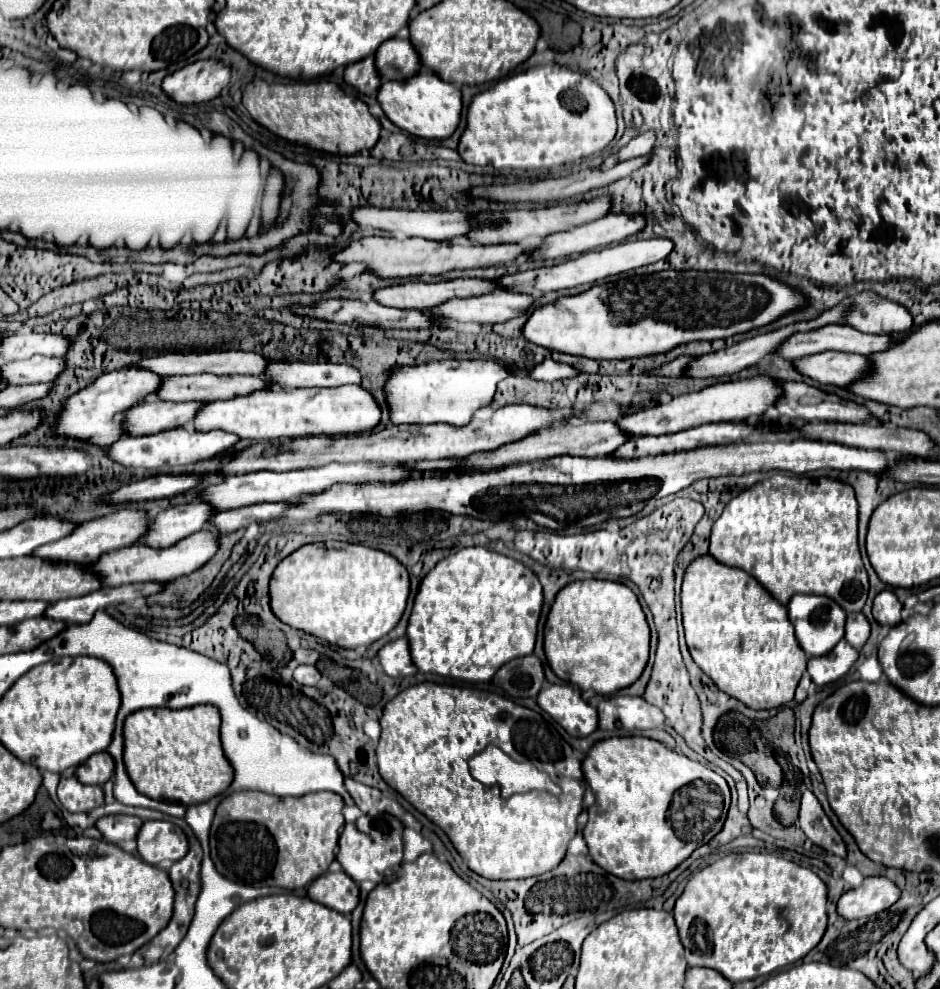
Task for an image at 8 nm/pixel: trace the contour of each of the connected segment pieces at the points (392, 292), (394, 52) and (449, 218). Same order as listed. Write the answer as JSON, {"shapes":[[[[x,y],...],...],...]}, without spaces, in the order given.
{"shapes":[[[[450,280],[450,282],[406,282],[386,286],[374,292],[374,300],[402,310],[430,310],[450,298],[466,298],[496,292],[498,286],[492,280]]],[[[390,38],[376,50],[376,70],[382,80],[404,80],[420,70],[420,58],[408,40]]],[[[356,206],[352,208],[352,220],[358,226],[370,226],[386,232],[402,232],[406,236],[420,236],[426,240],[450,240],[458,238],[464,230],[464,222],[468,222],[466,212],[442,212],[442,210],[396,210],[396,208],[380,208],[380,206]]]]}

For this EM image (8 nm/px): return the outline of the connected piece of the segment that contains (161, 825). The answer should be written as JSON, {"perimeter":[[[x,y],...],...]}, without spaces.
{"perimeter":[[[144,822],[136,836],[136,842],[140,858],[152,866],[164,860],[176,862],[188,852],[188,840],[184,832],[170,822]]]}

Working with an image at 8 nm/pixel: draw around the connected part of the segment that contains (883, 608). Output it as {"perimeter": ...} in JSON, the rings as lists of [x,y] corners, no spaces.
{"perimeter":[[[888,590],[880,592],[880,594],[874,598],[872,614],[874,614],[874,618],[876,618],[880,624],[884,624],[884,626],[894,626],[896,622],[900,622],[900,610],[902,610],[900,600],[898,600],[892,592],[888,592]]]}

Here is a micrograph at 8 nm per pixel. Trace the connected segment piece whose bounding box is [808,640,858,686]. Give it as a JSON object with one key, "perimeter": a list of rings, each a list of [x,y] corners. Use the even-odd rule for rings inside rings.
{"perimeter":[[[840,640],[828,654],[808,660],[808,674],[812,676],[812,682],[818,686],[830,684],[844,676],[856,662],[856,658],[858,652],[852,646],[848,646],[848,642]]]}

